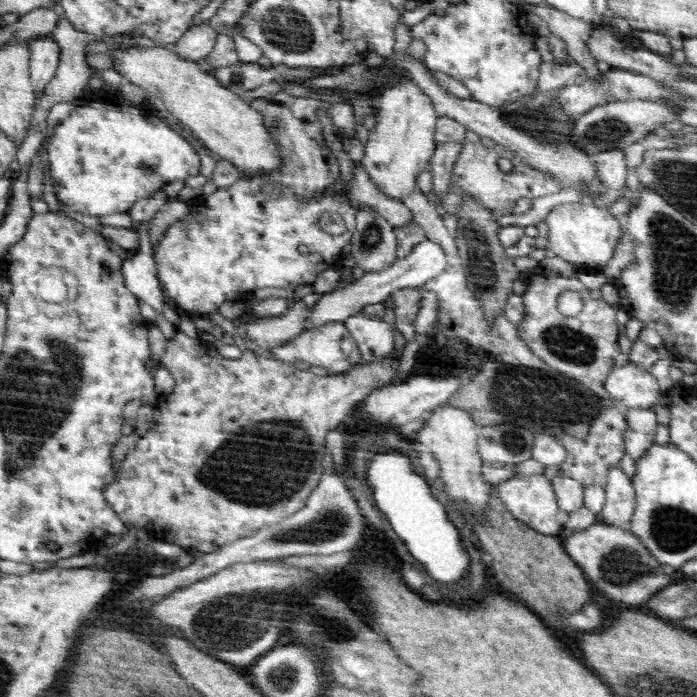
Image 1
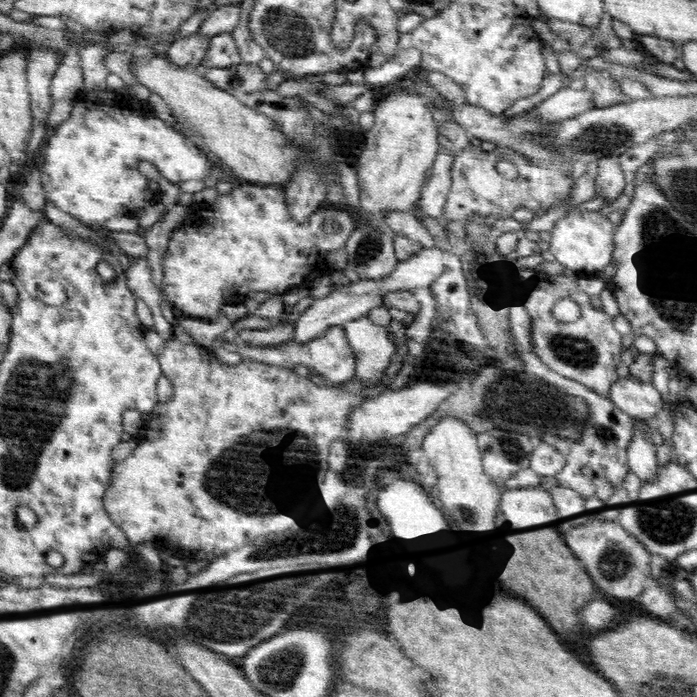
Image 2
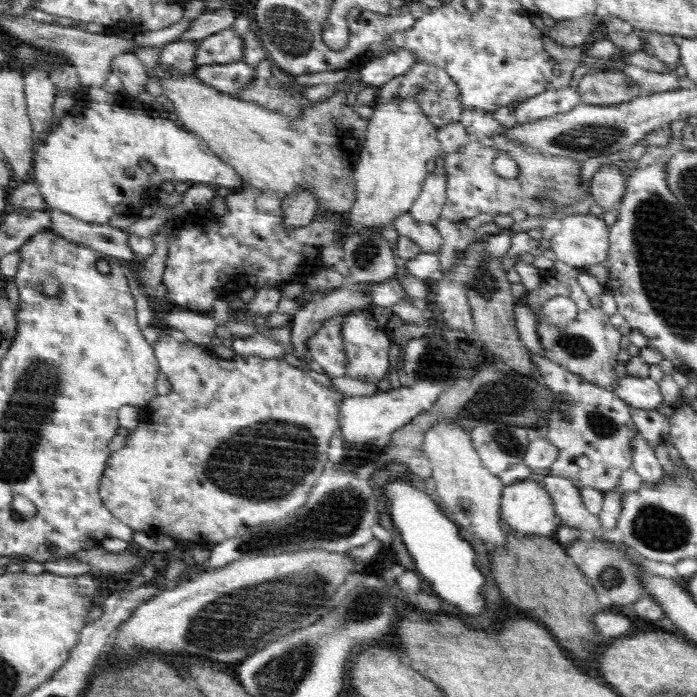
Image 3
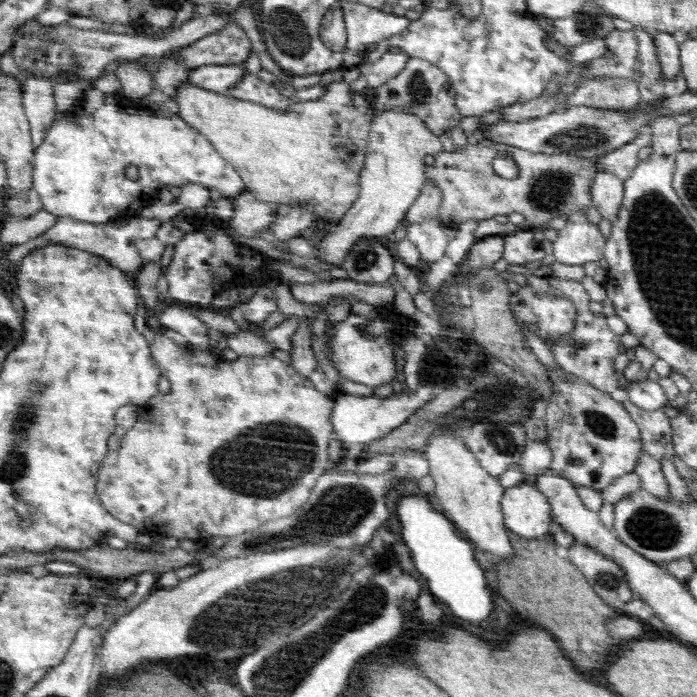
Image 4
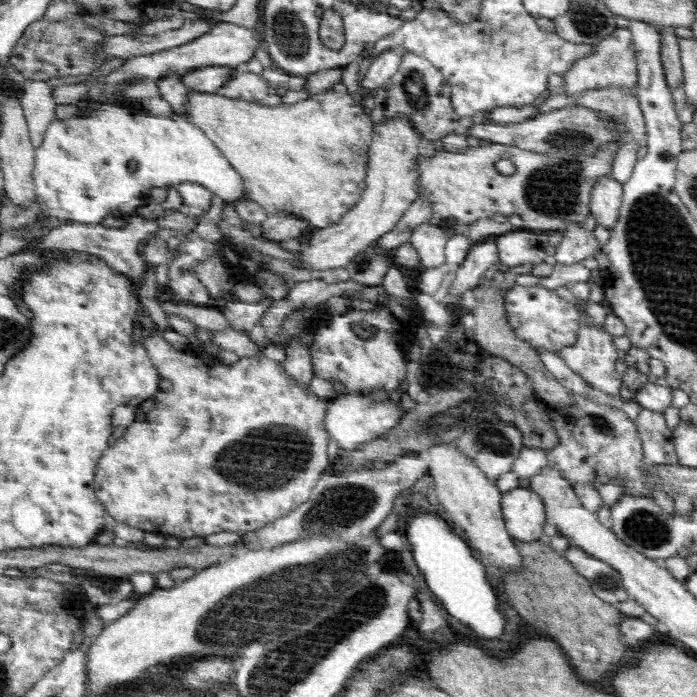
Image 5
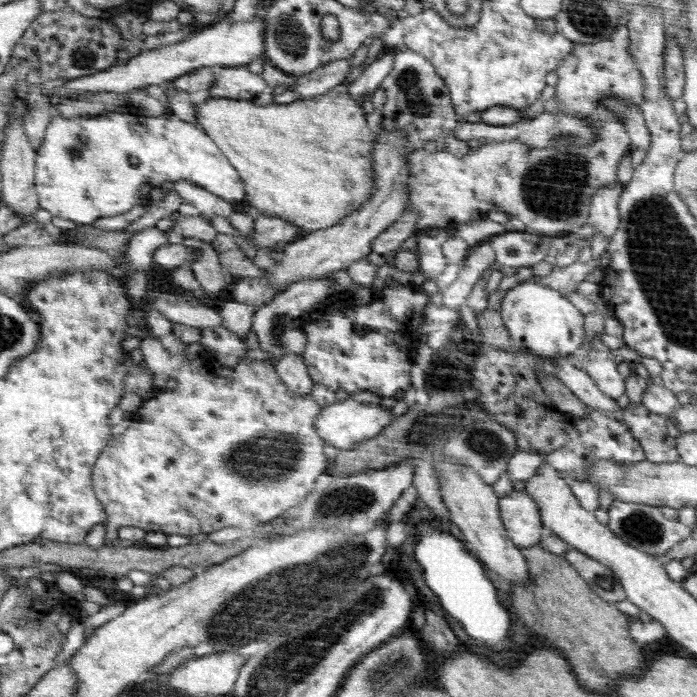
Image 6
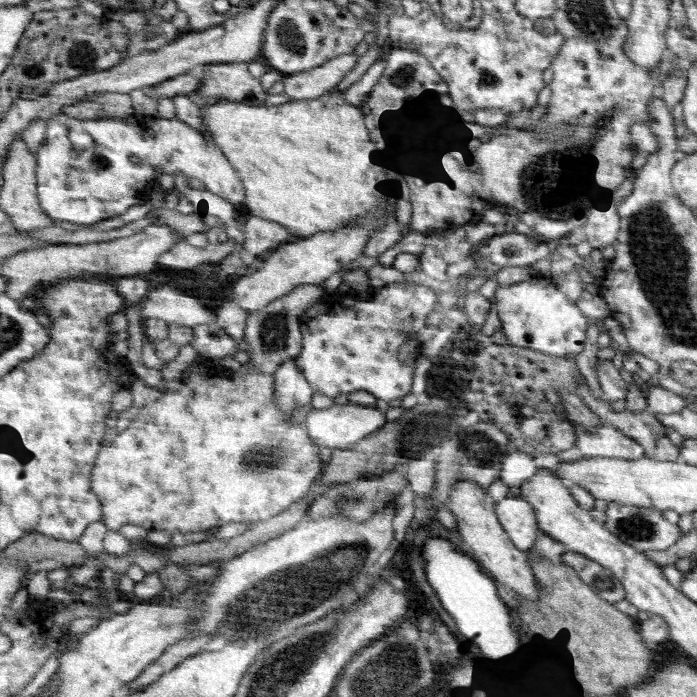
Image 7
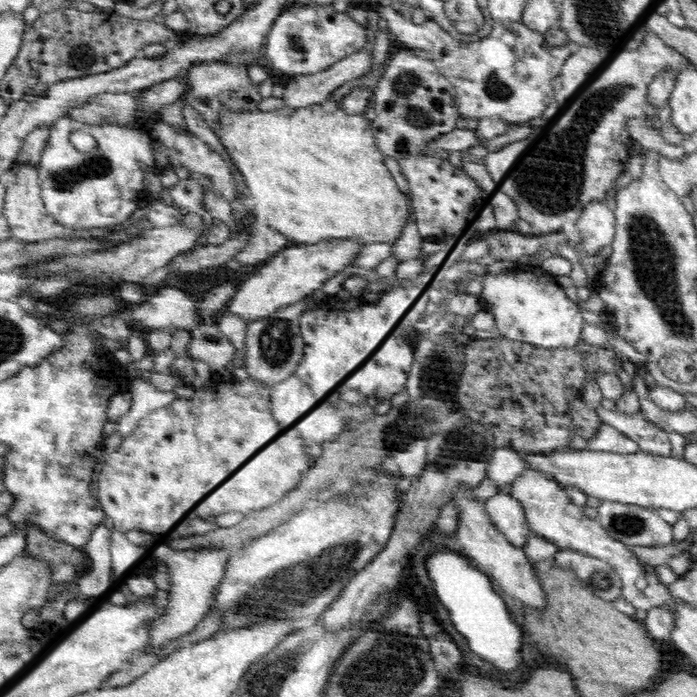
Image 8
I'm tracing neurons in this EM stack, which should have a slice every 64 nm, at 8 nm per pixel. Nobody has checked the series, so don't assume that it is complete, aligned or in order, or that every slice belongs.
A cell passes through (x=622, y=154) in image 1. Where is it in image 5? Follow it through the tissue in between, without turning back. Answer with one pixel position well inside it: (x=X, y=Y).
(x=605, y=205)

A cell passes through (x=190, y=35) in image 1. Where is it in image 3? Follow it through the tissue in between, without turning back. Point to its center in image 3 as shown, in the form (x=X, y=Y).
(x=178, y=58)

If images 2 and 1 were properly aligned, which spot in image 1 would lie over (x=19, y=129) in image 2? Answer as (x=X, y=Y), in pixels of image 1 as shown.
(x=19, y=127)

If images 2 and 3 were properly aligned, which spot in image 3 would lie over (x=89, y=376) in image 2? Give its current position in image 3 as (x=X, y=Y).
(x=88, y=372)

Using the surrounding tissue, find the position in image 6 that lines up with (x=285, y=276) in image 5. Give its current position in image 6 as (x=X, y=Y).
(x=285, y=276)

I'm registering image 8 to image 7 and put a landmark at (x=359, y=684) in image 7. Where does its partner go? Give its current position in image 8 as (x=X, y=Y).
(x=357, y=682)

